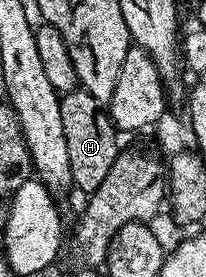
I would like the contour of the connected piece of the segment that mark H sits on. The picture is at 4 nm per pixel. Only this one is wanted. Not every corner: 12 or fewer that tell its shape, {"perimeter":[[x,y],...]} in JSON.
{"perimeter":[[81,86],[61,93],[73,187],[92,193],[120,151],[109,111]]}

